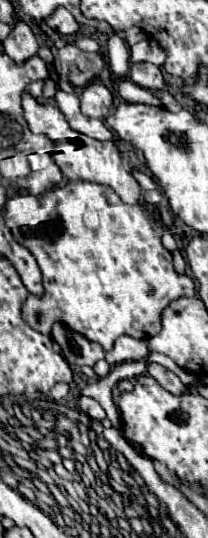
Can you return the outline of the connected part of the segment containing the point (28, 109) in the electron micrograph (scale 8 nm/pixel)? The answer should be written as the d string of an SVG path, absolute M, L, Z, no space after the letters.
M28 93L22 95L22 107L24 107L24 119L28 121L28 127L32 133L42 133L50 137L52 141L62 141L62 139L76 139L78 133L72 131L62 115L62 111L54 105L40 105L34 97Z

